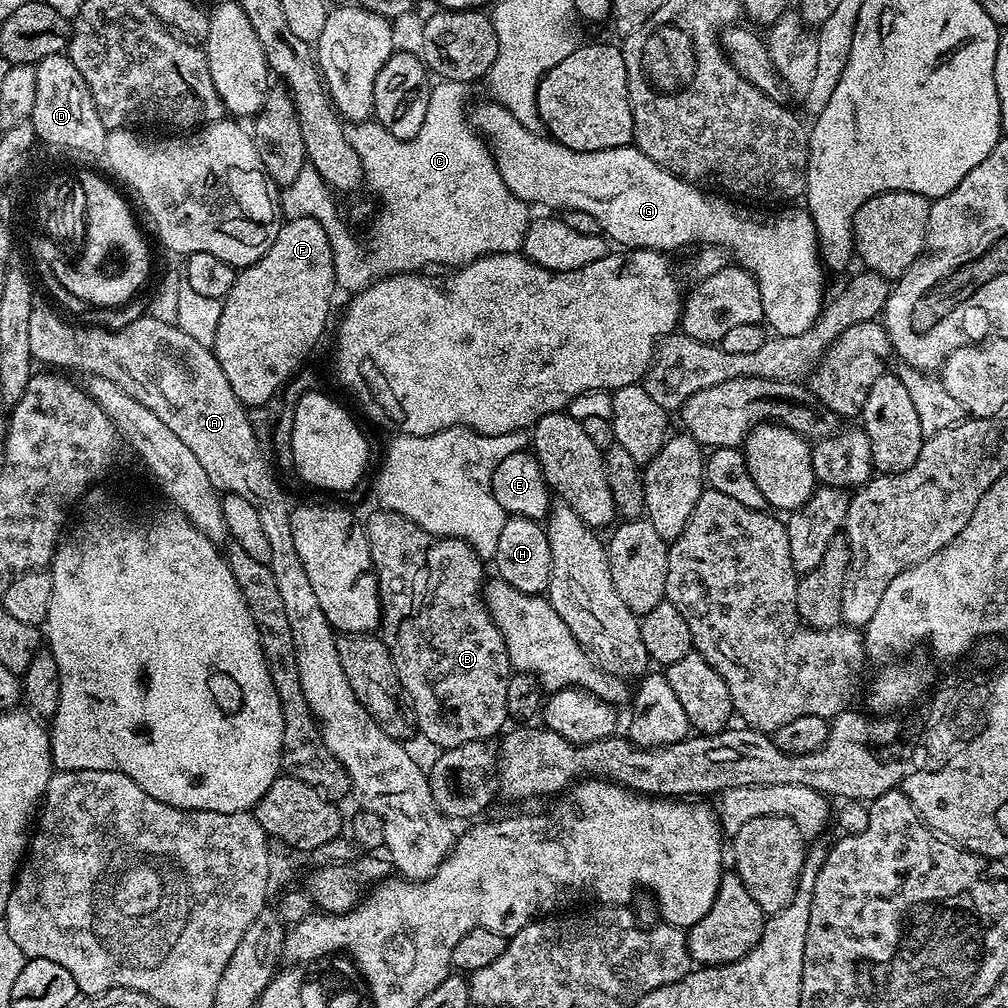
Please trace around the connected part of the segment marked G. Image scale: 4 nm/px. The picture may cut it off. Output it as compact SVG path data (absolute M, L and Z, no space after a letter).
M487 102L488 104L480 104L476 109L471 109L470 123L484 137L489 148L492 149L492 156L496 159L498 166L498 174L502 174L502 182L506 182L506 186L525 205L545 204L545 209L556 210L552 208L560 208L559 210L567 210L570 212L581 212L582 214L590 214L590 218L594 218L600 224L600 231L609 241L617 240L617 245L629 248L652 248L656 252L665 254L671 253L671 248L684 248L687 244L696 243L696 246L716 245L719 248L725 248L739 267L745 268L751 276L756 277L758 282L758 290L762 294L762 310L764 311L763 323L767 325L777 336L797 336L802 334L806 329L811 328L812 323L820 317L820 310L826 303L826 295L824 296L824 275L826 269L820 258L820 242L816 239L816 227L812 221L812 216L803 207L792 208L796 206L784 206L777 216L751 216L744 208L739 208L735 199L729 198L724 194L717 194L712 190L705 190L703 187L691 184L689 180L684 180L680 176L675 176L672 172L668 172L662 166L658 166L650 158L646 158L646 154L642 154L639 148L629 146L627 148L611 148L610 150L598 150L597 152L575 152L566 146L562 146L558 141L552 139L547 134L541 134L539 131L533 130L529 125L518 122L514 118L514 114L510 114L510 110L503 108L501 104L495 102Z

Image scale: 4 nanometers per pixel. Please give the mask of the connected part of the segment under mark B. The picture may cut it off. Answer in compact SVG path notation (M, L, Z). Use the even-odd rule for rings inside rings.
M375 510L366 519L366 528L369 533L375 532L396 532L392 536L392 544L380 545L378 542L372 544L372 564L376 567L376 577L380 583L380 623L382 625L382 639L384 644L390 650L392 661L394 662L394 670L396 676L400 680L400 684L406 690L406 694L412 699L412 709L416 715L416 727L419 735L425 736L432 744L437 744L437 749L443 750L453 748L454 746L462 746L466 742L485 742L491 741L491 736L499 737L505 731L506 725L509 723L508 707L506 706L506 686L510 686L510 678L514 675L514 669L508 651L506 650L506 642L502 638L502 634L498 630L498 626L494 622L492 615L488 613L488 606L484 602L483 593L486 583L486 575L484 576L485 561L477 552L464 543L462 540L449 540L443 536L431 536L429 532L421 532L417 530L416 524L410 522L402 514L390 512L387 510ZM428 584L472 584L472 588L476 591L476 597L472 600L472 624L463 624L460 621L460 608L452 600L435 600L432 597L432 588Z

